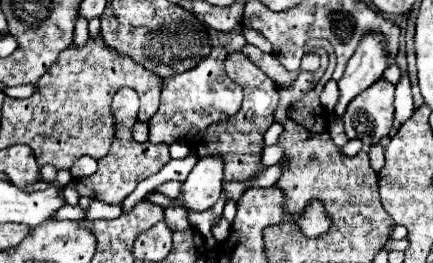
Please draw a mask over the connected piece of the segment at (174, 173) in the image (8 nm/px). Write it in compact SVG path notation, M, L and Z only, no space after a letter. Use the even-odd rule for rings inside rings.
M192 152L190 156L182 158L182 160L170 160L160 172L156 172L154 176L150 176L150 184L152 188L166 182L166 180L178 180L178 182L184 182L190 174L190 170L194 168L194 162L196 162L196 154Z

